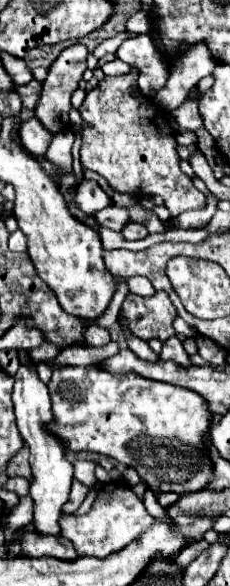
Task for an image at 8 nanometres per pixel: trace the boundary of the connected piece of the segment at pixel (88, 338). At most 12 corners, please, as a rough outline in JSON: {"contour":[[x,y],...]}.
{"contour":[[88,325],[84,337],[87,345],[100,347],[110,343],[108,329]]}

